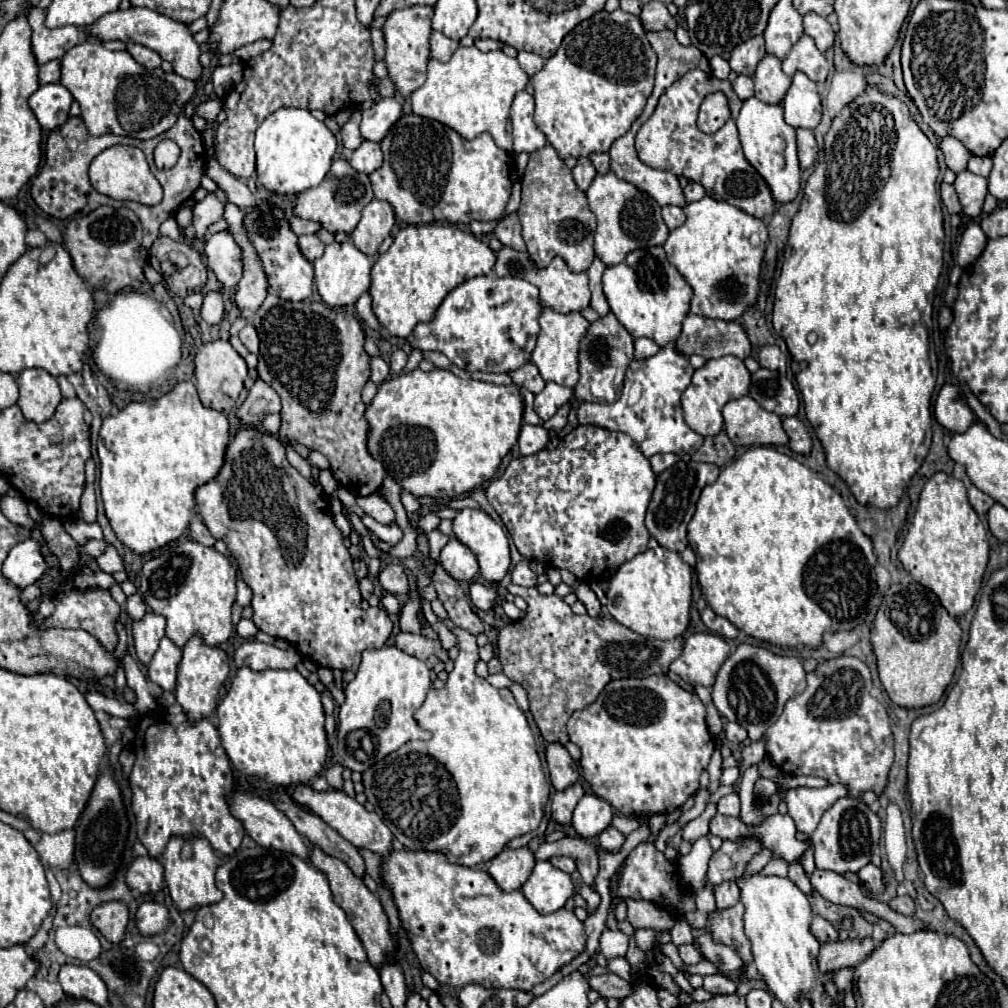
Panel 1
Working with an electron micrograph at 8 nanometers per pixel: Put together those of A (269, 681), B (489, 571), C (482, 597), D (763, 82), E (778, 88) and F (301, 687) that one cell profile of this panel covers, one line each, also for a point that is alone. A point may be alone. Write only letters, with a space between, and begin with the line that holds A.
A F
B
C
D E

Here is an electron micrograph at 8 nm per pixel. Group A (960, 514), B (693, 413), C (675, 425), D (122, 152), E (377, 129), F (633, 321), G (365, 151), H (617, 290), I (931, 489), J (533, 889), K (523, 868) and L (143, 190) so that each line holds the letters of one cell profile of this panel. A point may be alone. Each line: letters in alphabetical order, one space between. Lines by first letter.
A I
B
C
D L
E
F H
G
J
K

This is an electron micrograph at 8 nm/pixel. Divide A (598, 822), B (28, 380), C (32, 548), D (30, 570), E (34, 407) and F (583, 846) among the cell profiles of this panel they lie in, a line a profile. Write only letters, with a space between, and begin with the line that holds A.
A
B E
C D
F

